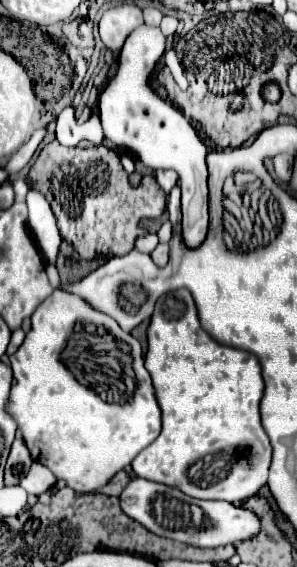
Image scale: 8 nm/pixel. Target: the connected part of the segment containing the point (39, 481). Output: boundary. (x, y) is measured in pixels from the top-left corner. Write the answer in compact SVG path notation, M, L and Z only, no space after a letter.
M34 462L30 472L22 478L22 488L28 494L36 494L36 496L52 490L54 484L56 484L56 476L44 464L38 464L38 462Z

